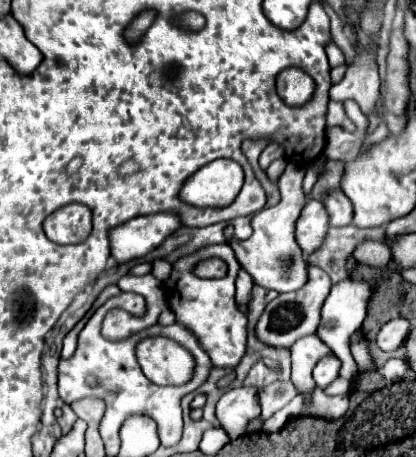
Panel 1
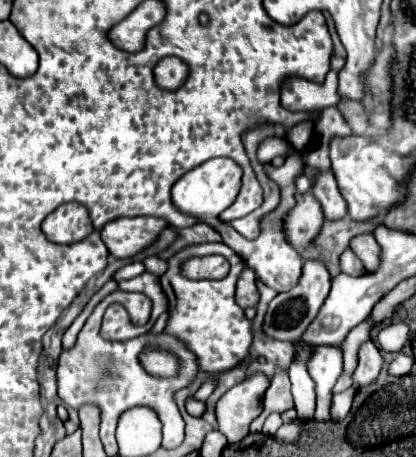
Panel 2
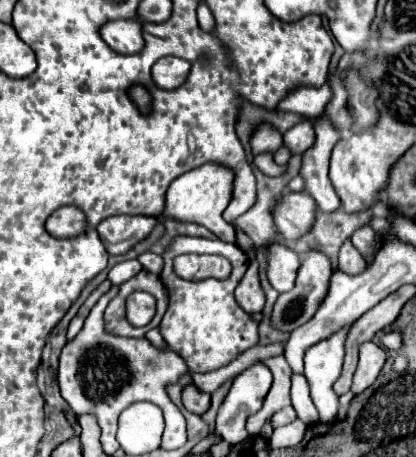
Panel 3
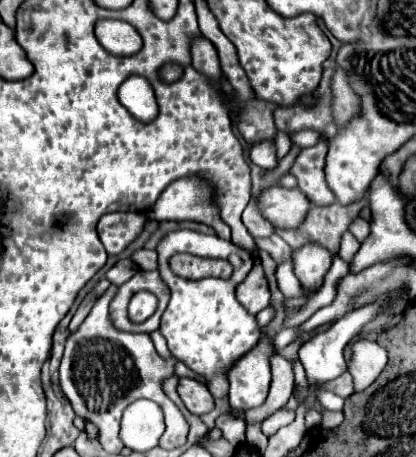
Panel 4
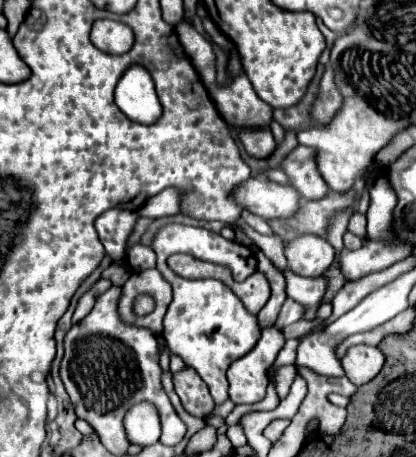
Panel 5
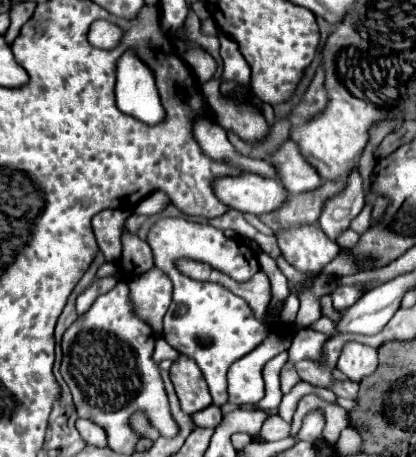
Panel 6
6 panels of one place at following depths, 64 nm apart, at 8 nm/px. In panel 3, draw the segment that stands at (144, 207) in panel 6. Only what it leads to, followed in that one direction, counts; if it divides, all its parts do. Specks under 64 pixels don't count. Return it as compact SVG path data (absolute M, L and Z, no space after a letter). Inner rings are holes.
M213 162L206 163L192 172L186 172L178 176L168 192L166 192L166 204L158 220L178 220L178 222L196 222L206 226L210 232L214 232L220 240L236 242L234 228L222 218L222 213L228 206L232 197L234 173L230 168Z

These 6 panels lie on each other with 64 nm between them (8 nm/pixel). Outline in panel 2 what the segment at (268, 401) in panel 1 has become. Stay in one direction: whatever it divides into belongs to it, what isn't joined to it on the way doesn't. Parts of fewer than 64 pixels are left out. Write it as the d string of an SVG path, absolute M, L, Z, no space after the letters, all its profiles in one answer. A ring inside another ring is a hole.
M278 368L274 372L274 378L272 378L270 388L266 390L266 394L262 398L262 404L264 404L264 410L262 410L262 414L258 418L252 420L250 432L262 432L262 424L268 418L268 414L284 412L284 410L294 406L292 394L290 394L290 380L288 380L288 372L286 370Z

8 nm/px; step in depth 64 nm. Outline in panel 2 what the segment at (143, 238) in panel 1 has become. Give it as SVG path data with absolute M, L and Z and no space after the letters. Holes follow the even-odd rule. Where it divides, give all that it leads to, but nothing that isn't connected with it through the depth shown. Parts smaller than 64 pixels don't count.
M116 218L100 230L100 236L112 256L130 258L142 252L160 234L164 226L168 226L168 222L162 218Z

